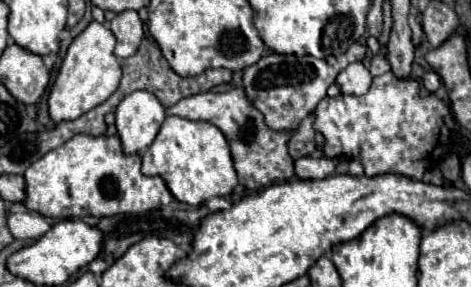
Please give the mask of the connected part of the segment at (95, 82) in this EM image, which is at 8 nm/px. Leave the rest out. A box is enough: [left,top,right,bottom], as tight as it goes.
[48,21,120,123]

